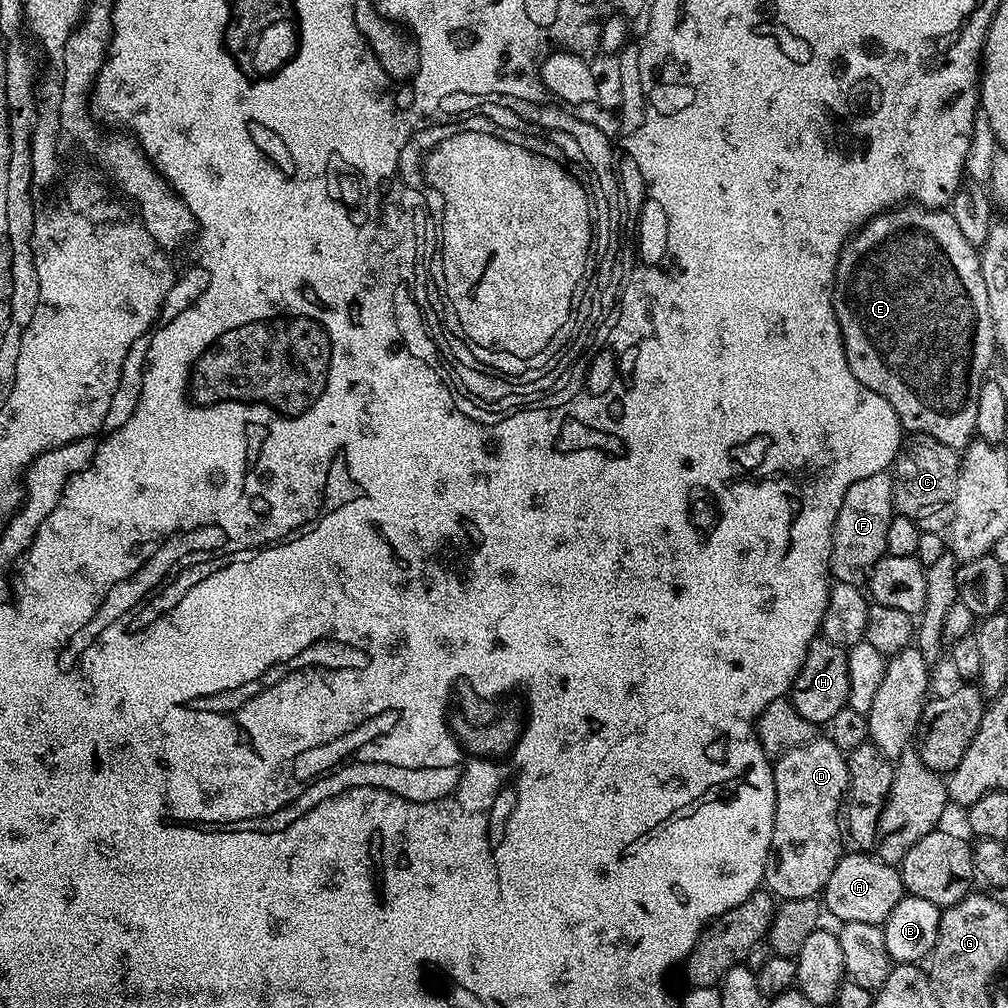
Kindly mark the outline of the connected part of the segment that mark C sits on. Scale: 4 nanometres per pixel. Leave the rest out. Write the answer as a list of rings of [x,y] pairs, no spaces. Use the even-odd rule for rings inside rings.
[[[917,435],[913,440],[916,440],[913,444],[905,443],[901,447],[890,472],[892,506],[899,515],[916,521],[921,532],[943,533],[952,523],[960,456],[957,449],[938,442],[938,438]]]

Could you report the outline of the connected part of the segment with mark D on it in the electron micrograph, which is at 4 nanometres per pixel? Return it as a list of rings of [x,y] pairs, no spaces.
[[[817,738],[778,757],[772,773],[776,791],[771,851],[774,858],[770,858],[764,867],[764,884],[767,891],[780,900],[819,897],[826,882],[830,882],[830,874],[834,874],[834,866],[846,852],[844,840],[840,837],[842,805],[848,791],[848,761],[845,753],[834,746],[832,740]]]

